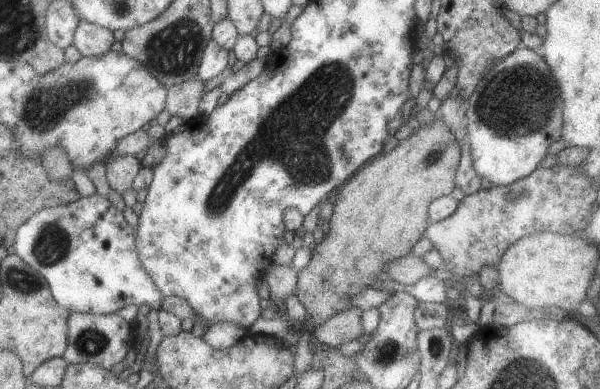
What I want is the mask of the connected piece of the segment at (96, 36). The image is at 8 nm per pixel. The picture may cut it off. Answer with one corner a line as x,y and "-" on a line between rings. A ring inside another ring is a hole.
79,21
72,45
81,57
100,56
110,51
110,46
114,42
112,33
96,24

